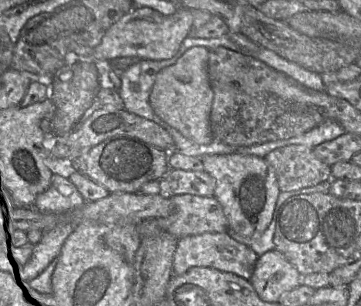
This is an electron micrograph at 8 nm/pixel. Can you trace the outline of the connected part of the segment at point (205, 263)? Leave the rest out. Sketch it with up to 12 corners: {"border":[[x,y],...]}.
{"border":[[227,232],[177,242],[172,272],[209,267],[249,280],[258,257]]}

